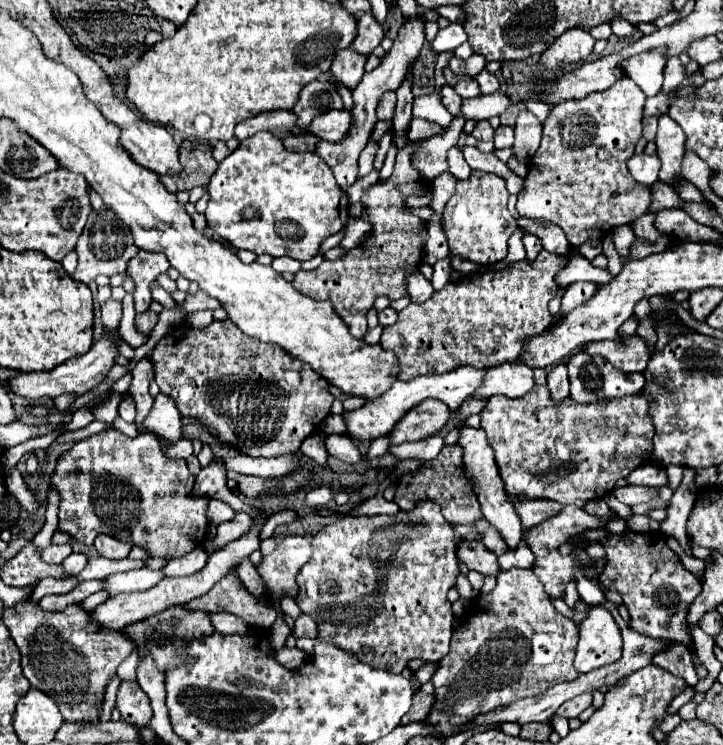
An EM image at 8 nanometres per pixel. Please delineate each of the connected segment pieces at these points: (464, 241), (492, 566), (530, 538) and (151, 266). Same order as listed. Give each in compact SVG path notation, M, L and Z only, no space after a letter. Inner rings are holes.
M473 171L469 179L457 183L453 197L443 209L445 235L449 241L451 255L465 257L479 265L491 265L507 255L507 239L517 229L517 221L507 211L509 191L505 181L493 173Z
M461 541L457 547L457 559L467 565L467 569L475 569L483 575L497 575L499 565L497 557L479 541Z
M563 505L563 509L557 515L529 529L523 535L523 541L529 545L531 553L539 559L559 549L559 545L569 541L569 537L587 529L601 529L603 525L605 521L595 519L593 515L589 515L577 505Z
M139 251L127 267L129 277L135 283L133 297L135 297L135 311L145 311L151 303L151 283L161 275L167 273L169 261L161 253L149 253L149 251Z

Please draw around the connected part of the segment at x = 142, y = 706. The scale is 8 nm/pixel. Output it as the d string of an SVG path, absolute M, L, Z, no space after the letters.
M121 683L117 693L117 709L121 719L135 727L145 727L153 717L151 703L137 683Z

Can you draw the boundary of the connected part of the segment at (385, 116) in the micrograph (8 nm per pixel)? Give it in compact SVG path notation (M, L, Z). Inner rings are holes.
M387 91L387 93L379 99L379 105L377 105L377 117L379 117L381 121L389 121L389 119L393 119L395 103L397 103L395 93L393 93L393 91Z

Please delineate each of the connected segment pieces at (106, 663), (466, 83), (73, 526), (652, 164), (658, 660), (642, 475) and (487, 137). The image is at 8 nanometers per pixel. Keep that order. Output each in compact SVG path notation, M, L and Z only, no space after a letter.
M25 599L3 611L3 623L9 627L21 651L23 675L29 679L31 687L47 693L59 705L65 721L99 721L105 687L113 679L117 667L133 651L131 639L123 639L121 631L107 631L91 623L79 605L69 605L59 613L51 613L43 611L31 599Z
M461 79L461 81L457 81L457 85L453 85L453 89L461 97L473 97L479 93L479 83L475 79Z
M105 429L75 443L65 451L51 475L51 485L61 493L59 505L59 529L69 533L75 541L83 545L93 545L97 535L111 535L131 545L139 545L147 551L147 557L159 559L179 559L199 547L207 539L209 519L207 507L209 497L191 495L195 475L187 469L185 459L171 459L163 453L163 445L155 433L139 433L137 437L127 437L117 429Z
M633 155L627 161L629 173L635 177L635 181L639 181L641 185L653 185L657 181L659 169L661 169L661 159L657 155Z
M675 645L667 651L657 653L653 657L653 663L659 667L667 667L667 671L671 671L673 675L683 675L691 687L699 681L695 673L693 649L687 649L687 645Z
M637 467L631 471L627 481L631 485L667 485L667 473L663 467Z
M479 121L471 135L473 135L477 141L491 141L491 139L493 139L493 135L495 135L495 129L491 127L491 123L489 123L489 121Z

